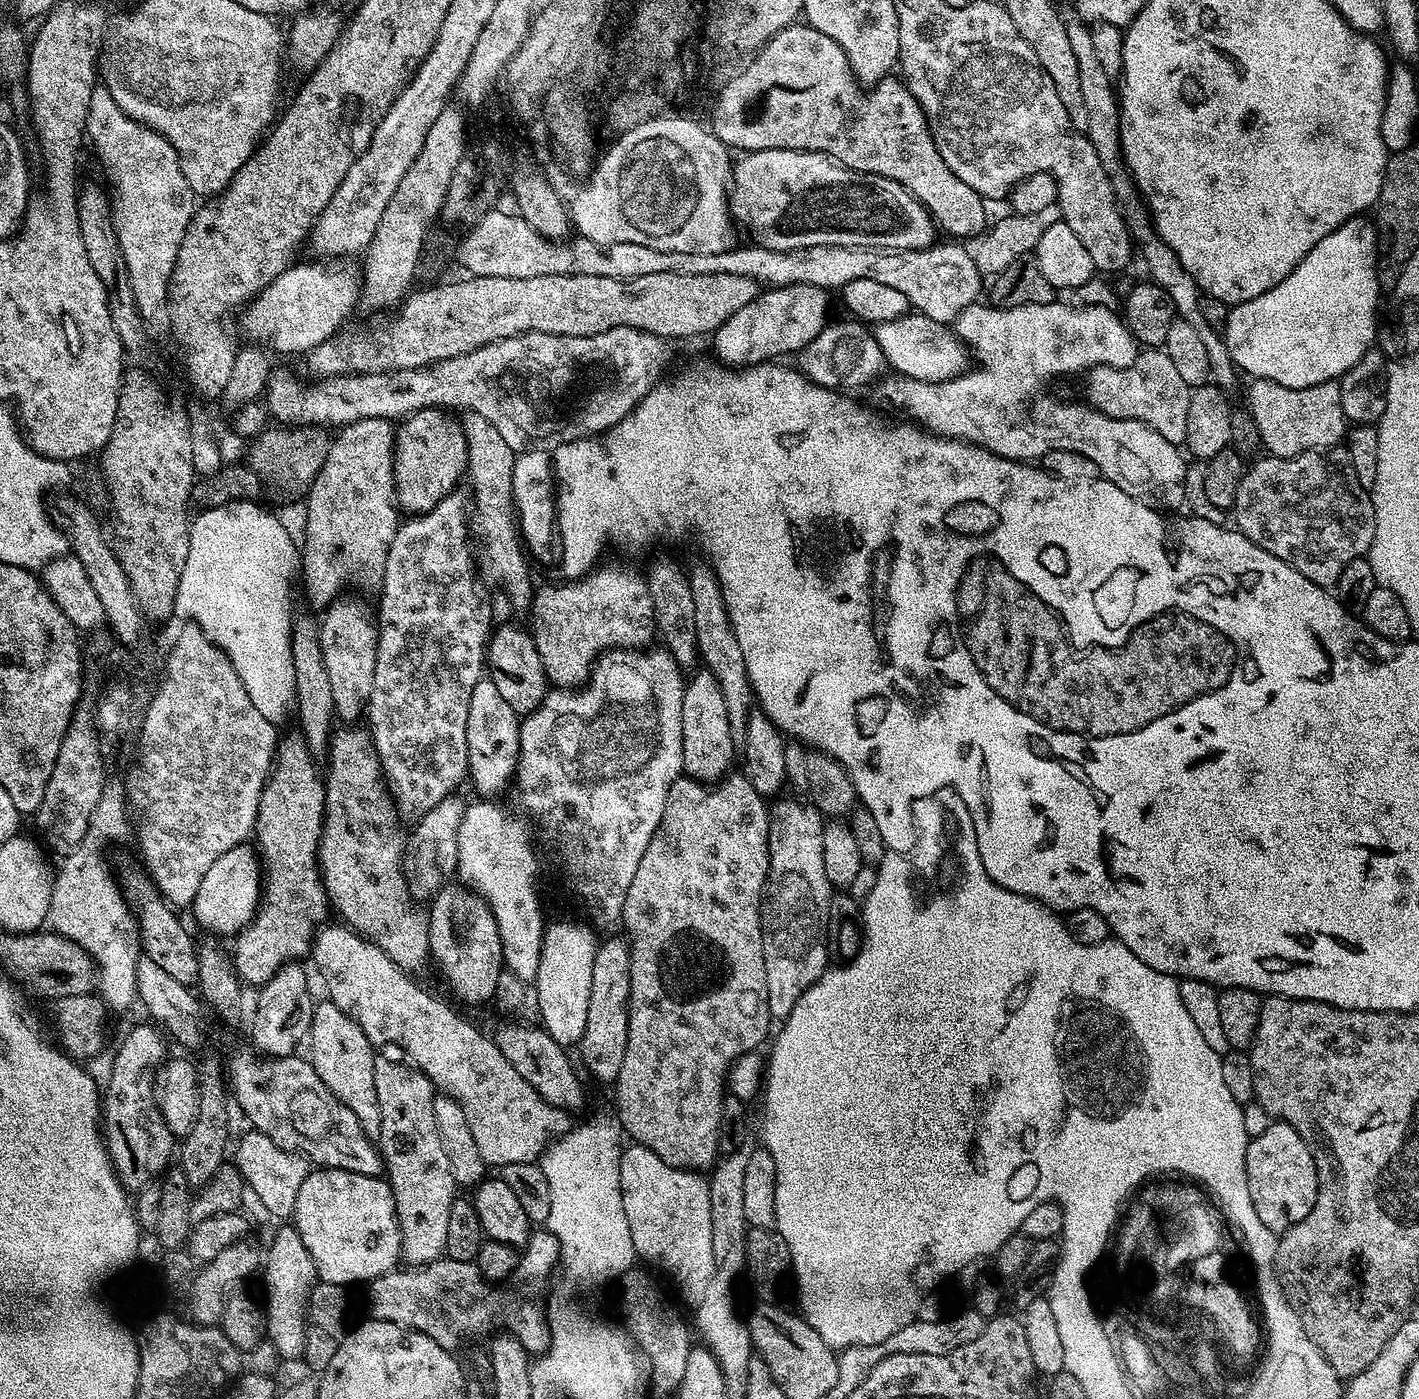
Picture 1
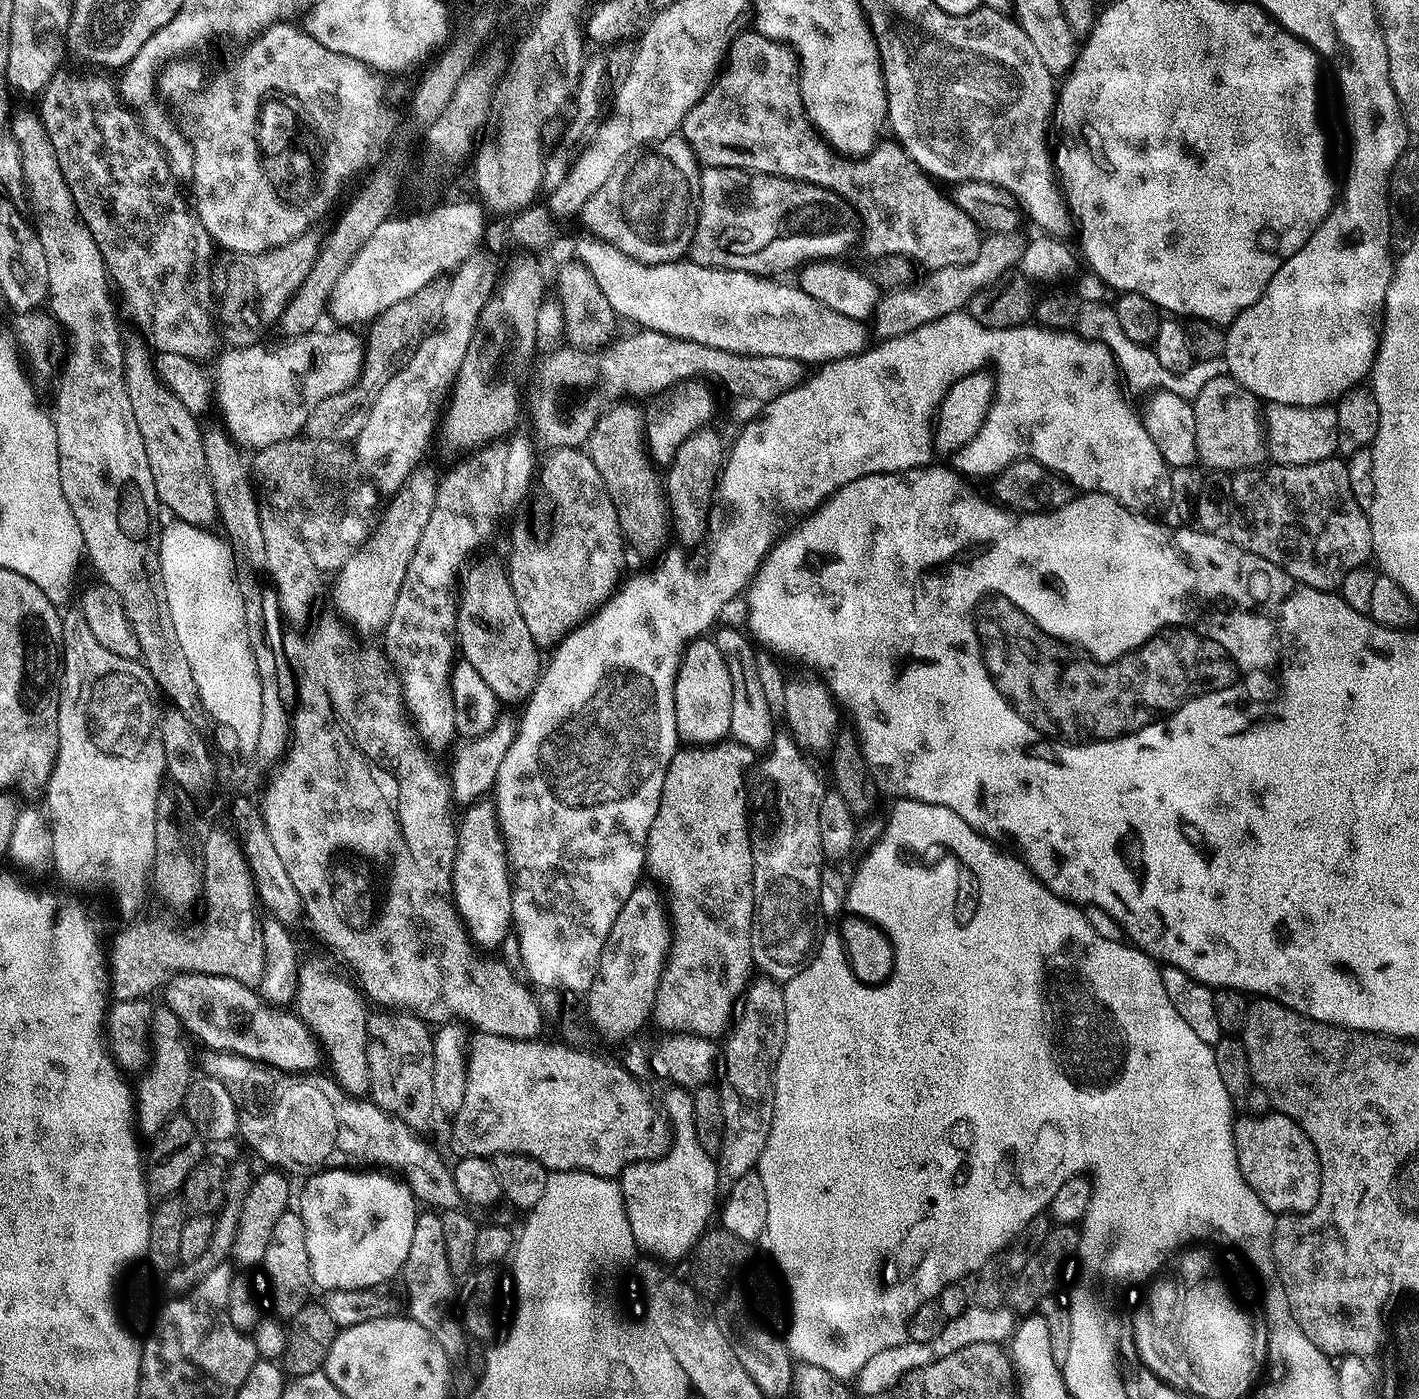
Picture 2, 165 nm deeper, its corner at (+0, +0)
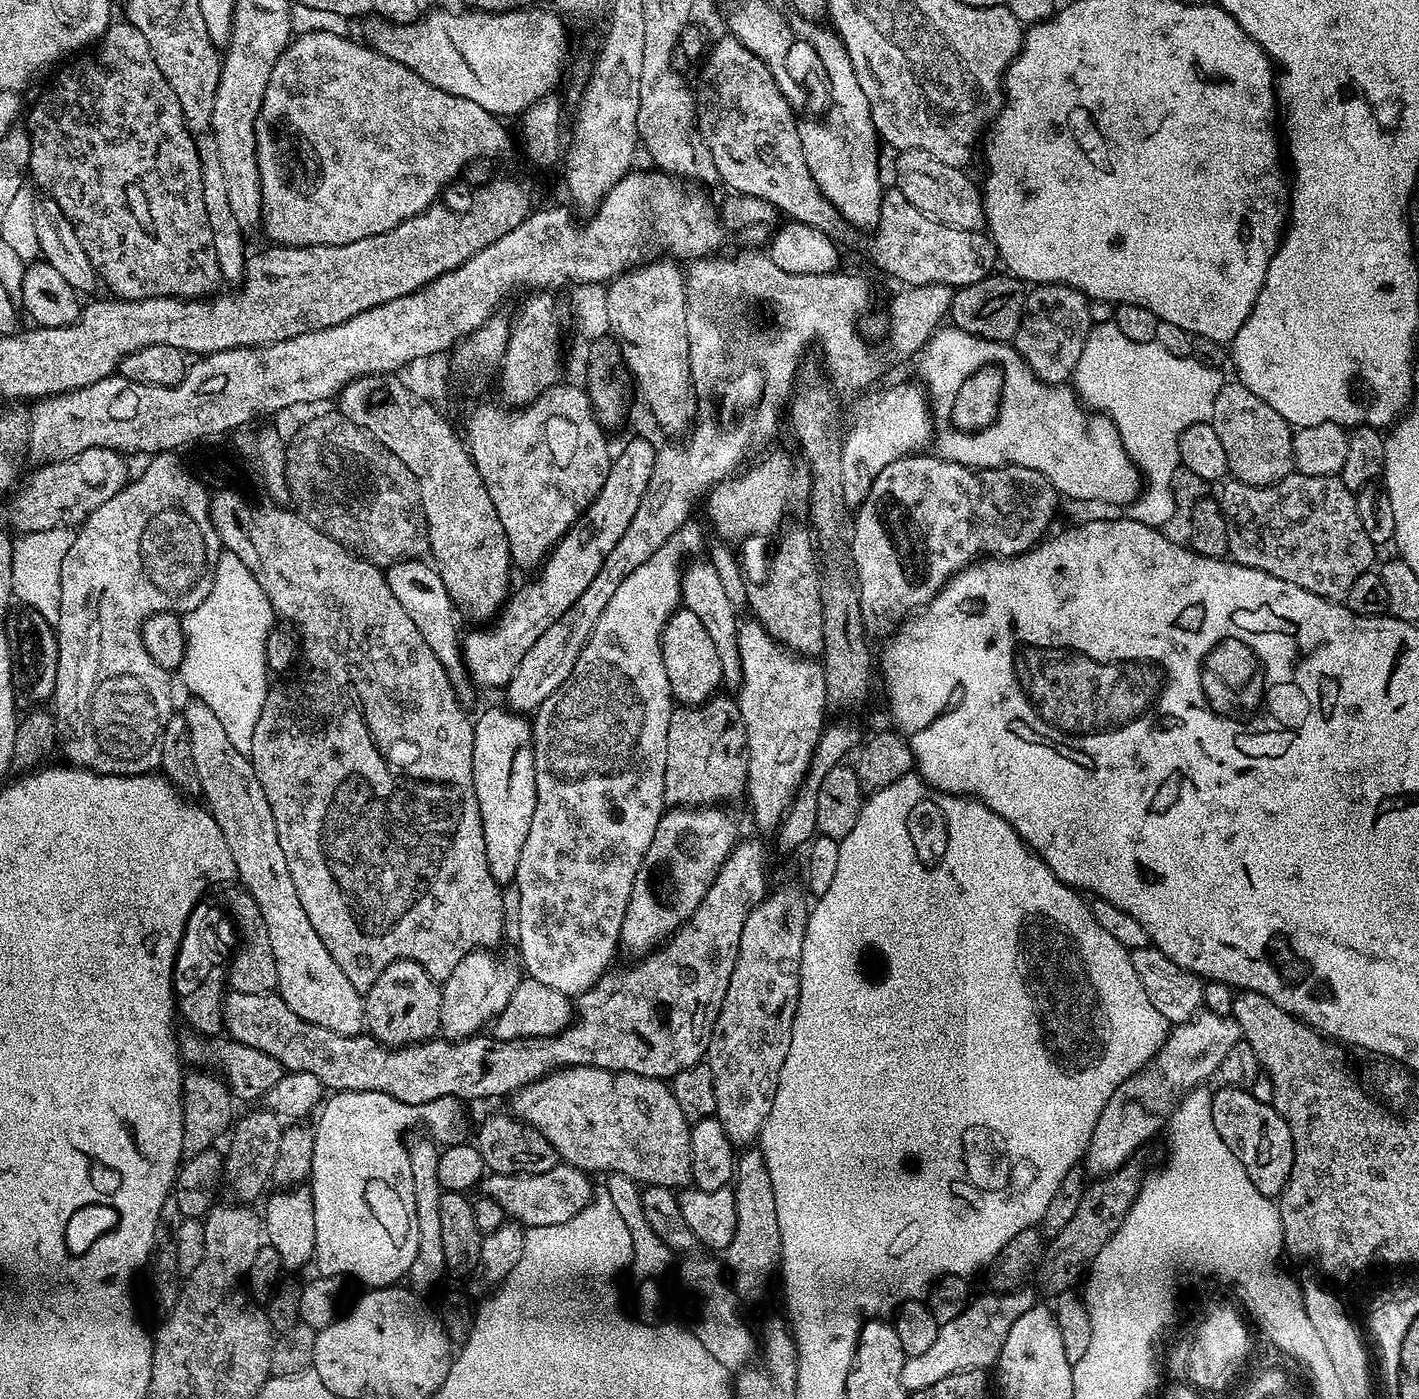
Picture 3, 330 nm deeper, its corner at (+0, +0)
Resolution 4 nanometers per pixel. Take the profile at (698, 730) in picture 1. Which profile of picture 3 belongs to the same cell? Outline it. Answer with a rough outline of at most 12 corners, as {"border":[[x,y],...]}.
{"border":[[681,606],[660,635],[670,690],[700,704],[722,684],[718,650]]}

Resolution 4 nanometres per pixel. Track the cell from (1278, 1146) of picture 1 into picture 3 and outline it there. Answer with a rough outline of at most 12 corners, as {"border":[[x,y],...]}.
{"border":[[1247,1087],[1211,1093],[1214,1130],[1250,1182],[1279,1197],[1290,1126]]}

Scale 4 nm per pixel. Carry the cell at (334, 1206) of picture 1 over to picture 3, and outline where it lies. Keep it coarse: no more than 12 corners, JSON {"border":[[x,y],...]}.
{"border":[[323,1101],[310,1187],[315,1267],[369,1289],[418,1253],[403,1136],[461,1101]]}

